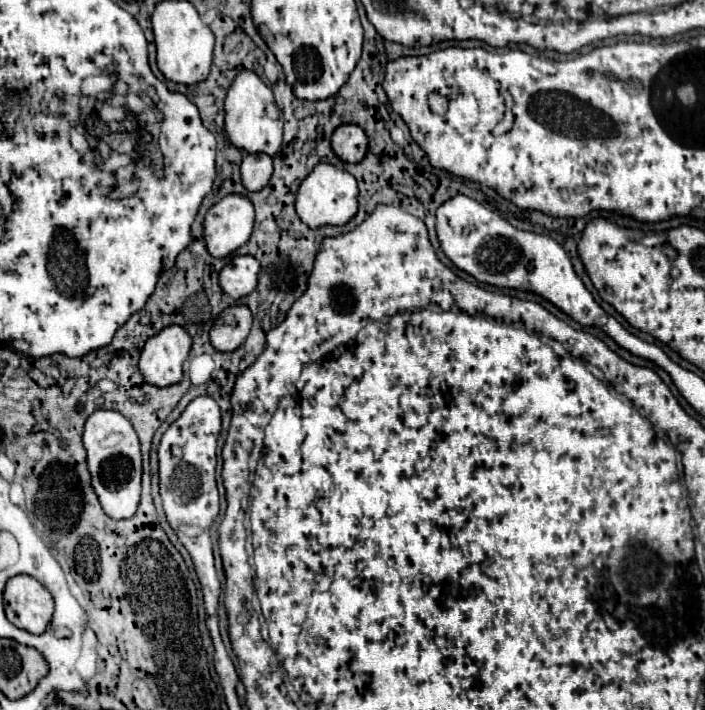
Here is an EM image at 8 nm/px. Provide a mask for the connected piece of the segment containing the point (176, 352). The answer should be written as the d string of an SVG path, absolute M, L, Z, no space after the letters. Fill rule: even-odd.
M167 326L163 328L157 336L151 336L143 350L141 350L141 360L139 360L139 370L145 376L145 380L153 386L171 386L177 384L183 376L183 362L189 356L191 350L191 338L185 328L181 326Z

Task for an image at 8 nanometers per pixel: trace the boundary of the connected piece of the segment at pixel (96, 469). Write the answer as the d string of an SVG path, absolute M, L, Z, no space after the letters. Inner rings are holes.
M95 410L85 422L83 444L87 450L87 466L93 488L107 516L125 520L135 516L141 502L141 446L131 422L115 410Z

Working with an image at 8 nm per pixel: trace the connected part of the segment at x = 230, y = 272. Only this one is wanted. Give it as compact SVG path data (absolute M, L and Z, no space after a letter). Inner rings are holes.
M235 256L219 272L219 286L225 294L229 294L235 300L245 298L257 286L257 272L259 262L253 256Z

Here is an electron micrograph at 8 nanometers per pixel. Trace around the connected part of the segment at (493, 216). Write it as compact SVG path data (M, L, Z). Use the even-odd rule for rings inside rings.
M463 194L447 200L445 204L439 206L437 210L437 236L441 242L441 250L445 256L463 272L471 274L477 282L481 284L491 284L497 288L515 288L515 290L525 290L525 292L535 292L561 308L567 316L571 316L575 322L589 326L595 322L597 316L601 316L601 306L593 300L591 292L585 288L581 278L575 274L571 260L567 258L565 250L549 236L543 234L533 234L519 230L511 226L505 218L501 218L497 212L485 208L473 198L467 198Z

